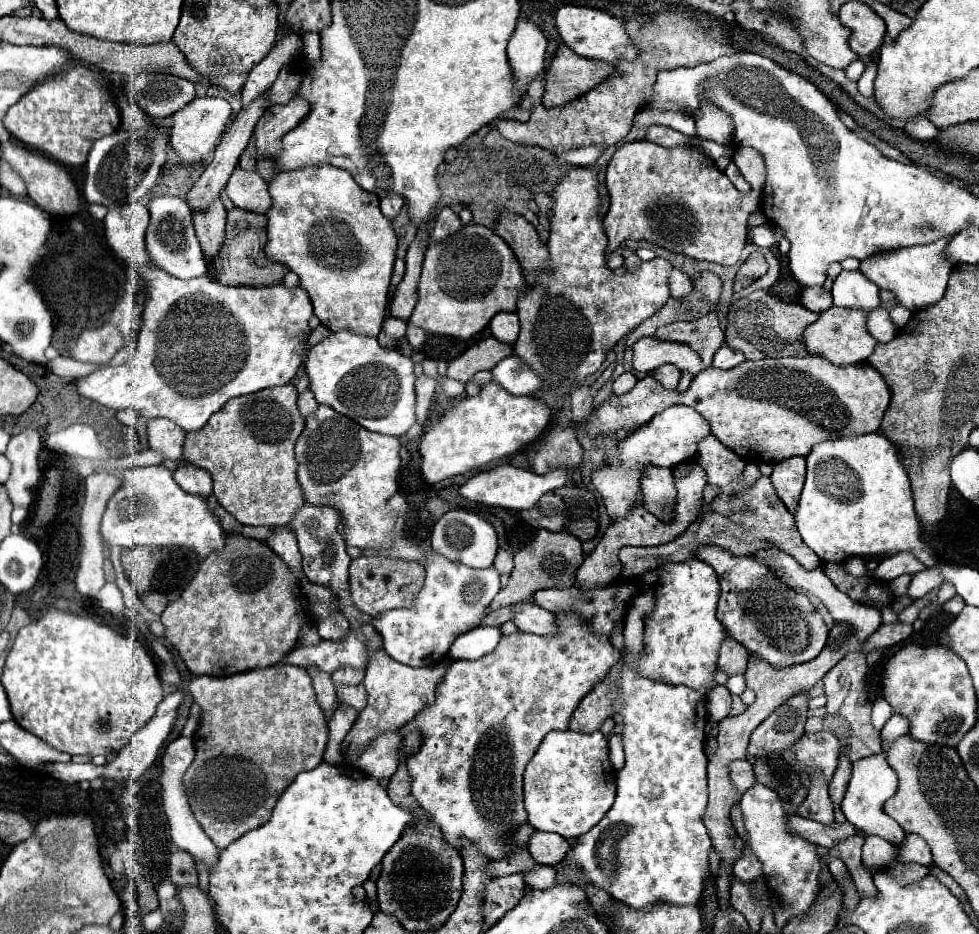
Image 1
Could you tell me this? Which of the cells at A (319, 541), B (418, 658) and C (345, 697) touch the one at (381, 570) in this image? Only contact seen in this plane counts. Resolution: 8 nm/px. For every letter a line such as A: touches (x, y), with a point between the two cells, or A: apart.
A: touches (348, 589)
B: touches (412, 601)
C: apart

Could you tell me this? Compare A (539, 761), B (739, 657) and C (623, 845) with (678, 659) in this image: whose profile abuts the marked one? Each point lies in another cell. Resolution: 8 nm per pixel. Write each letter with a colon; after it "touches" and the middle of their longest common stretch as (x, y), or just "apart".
A: apart
B: touches (719, 650)
C: touches (667, 682)

